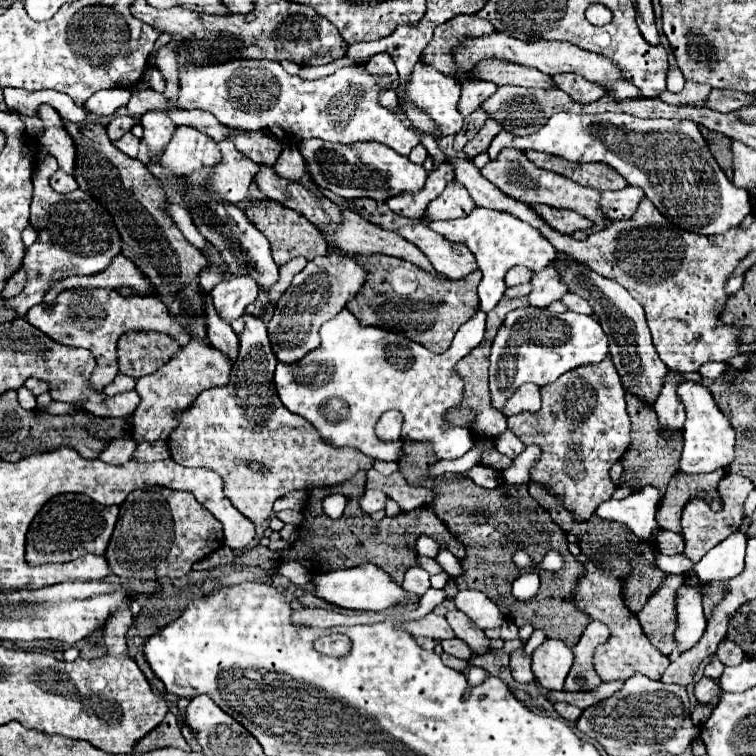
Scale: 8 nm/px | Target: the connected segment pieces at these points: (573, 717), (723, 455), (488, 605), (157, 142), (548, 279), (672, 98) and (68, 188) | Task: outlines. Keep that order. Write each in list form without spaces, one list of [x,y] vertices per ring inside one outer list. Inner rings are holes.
[[[556,702],[554,708],[564,720],[570,720],[570,722],[576,722],[578,716],[582,714],[582,710],[578,706],[572,706],[572,704],[566,704],[566,702]]]
[[[684,380],[678,387],[678,398],[686,408],[686,424],[684,424],[684,452],[680,458],[680,472],[698,474],[698,472],[714,472],[718,468],[726,470],[734,462],[734,446],[736,432],[730,420],[718,410],[712,392],[700,382]]]
[[[460,590],[454,598],[454,604],[482,630],[498,628],[504,622],[498,606],[478,590]]]
[[[146,112],[142,116],[142,128],[144,128],[144,142],[148,146],[148,150],[158,152],[162,148],[166,148],[166,144],[170,142],[176,126],[174,122],[168,118],[166,112]]]
[[[548,264],[544,270],[536,272],[532,276],[532,286],[534,288],[528,294],[528,300],[536,308],[548,308],[552,302],[560,300],[568,292],[560,272],[556,270],[556,264]]]
[[[686,82],[684,90],[678,92],[678,94],[672,94],[672,92],[664,92],[660,96],[660,100],[664,100],[666,104],[672,104],[672,106],[704,106],[706,102],[706,96],[710,94],[710,86],[708,84],[698,84],[698,82]]]
[[[56,170],[56,172],[54,172],[54,176],[50,178],[50,186],[52,186],[56,192],[60,192],[60,194],[68,194],[68,192],[72,192],[72,190],[78,188],[76,180],[74,180],[70,174],[62,172],[62,170]]]

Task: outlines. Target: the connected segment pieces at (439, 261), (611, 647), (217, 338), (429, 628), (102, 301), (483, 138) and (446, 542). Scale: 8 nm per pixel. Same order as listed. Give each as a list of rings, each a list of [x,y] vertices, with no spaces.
[[[424,224],[414,226],[402,226],[398,228],[398,234],[406,238],[408,242],[416,244],[432,262],[436,272],[448,276],[450,280],[466,278],[470,272],[478,270],[476,258],[472,252],[462,244],[450,244],[446,238],[434,234]]]
[[[602,556],[598,562],[588,560],[584,564],[584,572],[576,584],[576,590],[572,592],[574,604],[590,616],[590,620],[604,622],[610,628],[608,642],[600,644],[594,652],[594,668],[596,674],[602,678],[602,682],[614,682],[614,680],[628,680],[634,674],[644,674],[650,680],[660,680],[664,670],[668,668],[670,660],[668,656],[660,654],[646,634],[642,632],[642,626],[634,612],[622,604],[622,580],[630,576],[630,558],[628,556]]]
[[[206,298],[206,324],[208,324],[208,340],[214,348],[226,352],[230,356],[230,362],[236,360],[238,356],[238,336],[232,330],[232,326],[228,326],[226,322],[220,320],[220,316],[216,314],[210,298]]]
[[[434,612],[418,618],[418,620],[408,620],[400,624],[402,628],[406,628],[410,634],[414,636],[430,636],[434,640],[444,640],[444,638],[452,638],[454,632],[450,630],[448,622],[444,616],[438,616]]]
[[[68,288],[68,292],[60,292],[54,304],[36,304],[28,310],[26,320],[42,330],[52,340],[74,346],[74,348],[88,348],[96,358],[96,368],[90,376],[90,386],[102,392],[116,374],[118,374],[118,360],[116,360],[116,342],[118,338],[130,328],[146,328],[158,330],[174,336],[182,346],[190,342],[190,334],[168,314],[164,304],[158,304],[152,296],[134,296],[122,298],[116,290],[108,288]]]
[[[488,118],[488,120],[486,120],[486,126],[464,146],[466,158],[468,158],[468,160],[474,160],[478,154],[486,152],[488,146],[490,146],[490,142],[492,142],[492,138],[494,138],[498,132],[500,132],[500,124],[498,124],[494,118]]]
[[[356,472],[356,476],[352,476],[350,480],[344,480],[342,484],[326,488],[326,494],[342,492],[346,496],[348,504],[346,504],[344,516],[338,520],[332,520],[326,514],[308,518],[310,520],[308,524],[300,524],[300,540],[296,540],[290,550],[282,550],[280,560],[286,560],[286,562],[296,560],[312,576],[338,570],[338,568],[356,568],[358,564],[372,562],[372,564],[378,564],[378,568],[384,568],[384,572],[390,572],[390,578],[396,584],[402,584],[406,570],[416,566],[416,558],[418,558],[416,540],[422,534],[438,540],[442,548],[450,550],[458,560],[464,560],[466,556],[464,544],[456,536],[450,536],[450,530],[446,528],[446,524],[442,524],[442,520],[438,520],[438,516],[427,507],[401,512],[396,517],[386,516],[381,521],[374,522],[366,512],[360,510],[360,504],[358,504],[362,492],[366,490],[364,482],[366,482],[366,472]]]

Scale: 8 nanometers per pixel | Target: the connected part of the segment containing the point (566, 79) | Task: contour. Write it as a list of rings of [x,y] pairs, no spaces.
[[[556,74],[552,76],[554,82],[558,84],[560,90],[564,90],[574,102],[578,104],[590,104],[594,100],[600,100],[602,96],[606,96],[606,88],[602,88],[600,84],[588,82],[586,78],[578,76],[578,74]]]

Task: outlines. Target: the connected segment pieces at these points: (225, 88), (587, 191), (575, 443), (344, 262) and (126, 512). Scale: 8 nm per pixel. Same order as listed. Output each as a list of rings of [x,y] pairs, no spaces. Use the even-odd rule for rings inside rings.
[[[240,58],[204,66],[186,62],[180,68],[178,84],[178,108],[206,110],[228,128],[288,132],[288,140],[320,138],[346,146],[352,142],[382,142],[402,156],[408,156],[426,134],[412,126],[402,104],[396,114],[378,104],[382,88],[378,86],[378,78],[366,72],[364,64],[340,68],[320,80],[302,80],[300,76],[286,74],[284,68],[272,60]]]
[[[512,148],[502,150],[498,160],[488,162],[480,172],[482,172],[482,176],[486,180],[490,180],[494,186],[498,186],[506,196],[512,196],[512,198],[516,198],[520,202],[526,202],[526,204],[548,204],[548,206],[554,206],[554,208],[568,208],[568,210],[574,210],[574,212],[586,216],[588,220],[592,220],[596,224],[608,224],[610,222],[602,214],[602,210],[598,206],[598,200],[600,200],[600,192],[598,190],[580,186],[580,184],[576,184],[576,182],[572,182],[572,180],[568,180],[568,178],[564,178],[564,176],[560,176],[556,172],[540,170],[520,150],[512,150]]]
[[[610,356],[600,364],[570,370],[556,382],[542,386],[542,408],[536,414],[510,416],[508,428],[522,440],[524,446],[540,446],[542,456],[534,464],[534,468],[530,468],[530,480],[544,486],[552,496],[556,496],[560,504],[574,514],[576,522],[590,520],[594,510],[614,494],[616,484],[610,480],[608,472],[630,448],[630,418],[626,412],[624,388]]]
[[[330,252],[328,256],[318,256],[312,262],[306,264],[302,272],[298,272],[286,290],[286,294],[280,298],[272,320],[268,326],[270,344],[274,348],[274,354],[280,364],[294,364],[320,344],[320,326],[326,320],[332,320],[346,302],[358,292],[364,284],[366,272],[364,268],[348,256],[338,256]]]
[[[162,486],[134,490],[128,494],[120,506],[120,516],[110,538],[108,550],[104,554],[110,570],[120,578],[140,578],[140,580],[160,580],[160,578],[180,578],[190,572],[192,564],[210,556],[214,550],[224,546],[222,524],[210,514],[200,502],[194,500],[190,492],[176,492]]]

